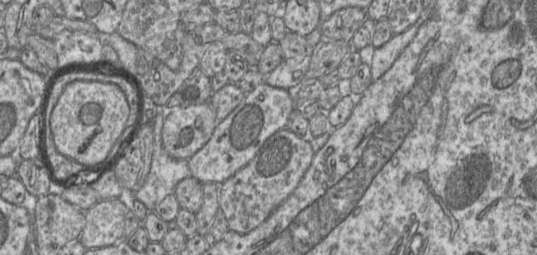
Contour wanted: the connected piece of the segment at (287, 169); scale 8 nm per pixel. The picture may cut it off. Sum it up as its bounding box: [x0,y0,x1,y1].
[219,128,315,234]

